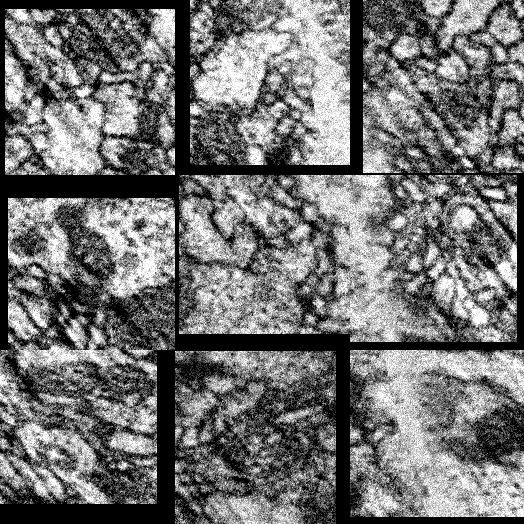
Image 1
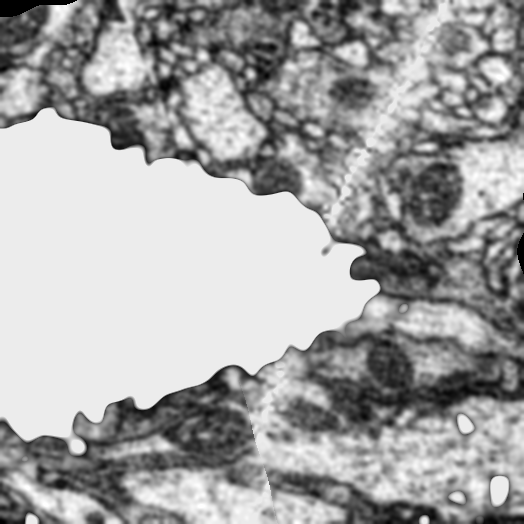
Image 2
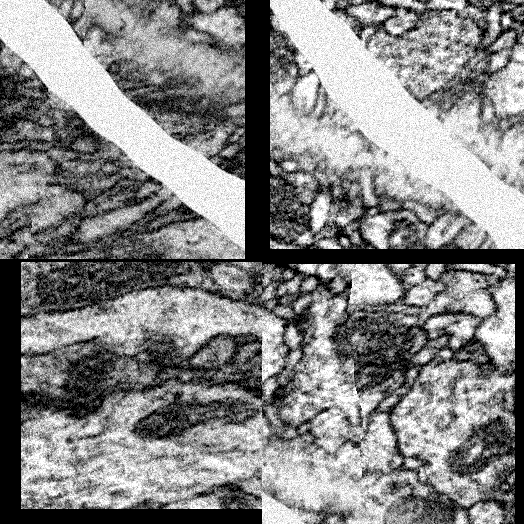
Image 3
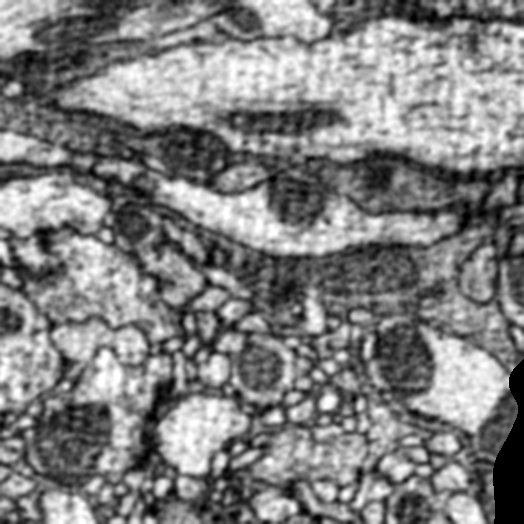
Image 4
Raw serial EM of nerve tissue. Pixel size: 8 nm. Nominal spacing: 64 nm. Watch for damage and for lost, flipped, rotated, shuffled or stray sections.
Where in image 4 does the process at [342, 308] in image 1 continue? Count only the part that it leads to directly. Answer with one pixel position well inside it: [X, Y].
[216, 295]

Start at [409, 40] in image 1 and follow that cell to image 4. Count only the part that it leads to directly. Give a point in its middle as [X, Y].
[271, 505]

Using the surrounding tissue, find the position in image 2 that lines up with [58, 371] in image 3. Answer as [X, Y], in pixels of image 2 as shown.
[416, 357]

